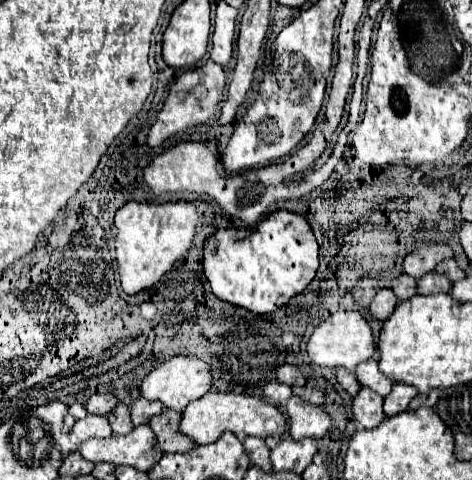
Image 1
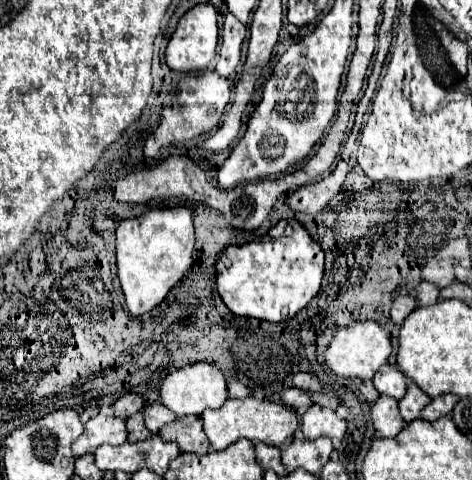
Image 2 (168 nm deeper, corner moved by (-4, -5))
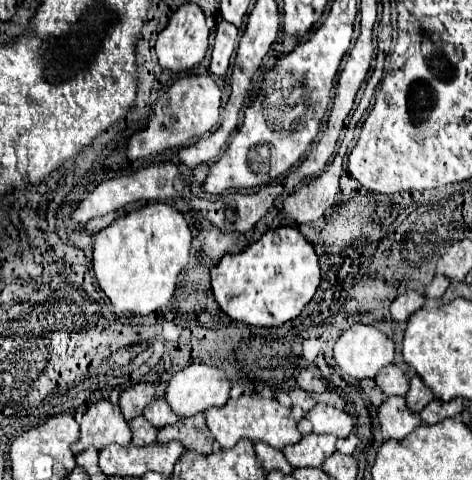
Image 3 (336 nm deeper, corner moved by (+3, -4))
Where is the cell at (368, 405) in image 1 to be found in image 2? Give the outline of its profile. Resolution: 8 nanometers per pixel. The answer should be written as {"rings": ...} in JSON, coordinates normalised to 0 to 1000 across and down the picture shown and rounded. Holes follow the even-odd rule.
{"rings":[[[816,823],[786,844],[786,873],[799,910],[837,910],[858,890],[841,852],[841,835]]]}

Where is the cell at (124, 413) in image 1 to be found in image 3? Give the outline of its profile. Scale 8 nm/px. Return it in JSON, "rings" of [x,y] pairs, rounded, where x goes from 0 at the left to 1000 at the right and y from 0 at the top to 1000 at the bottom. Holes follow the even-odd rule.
{"rings":[[[288,867],[284,875],[275,875],[275,892],[280,892],[280,925],[314,929],[331,921],[335,892],[322,888],[314,875],[305,875],[301,867]]]}

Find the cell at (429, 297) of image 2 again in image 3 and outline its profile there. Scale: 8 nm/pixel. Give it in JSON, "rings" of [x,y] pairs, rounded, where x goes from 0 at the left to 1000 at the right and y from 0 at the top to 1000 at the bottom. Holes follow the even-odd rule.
{"rings":[[[924,575],[915,583],[915,592],[903,596],[898,613],[903,613],[903,621],[936,621],[936,613],[945,608],[949,596],[953,596],[953,579],[949,575]]]}

